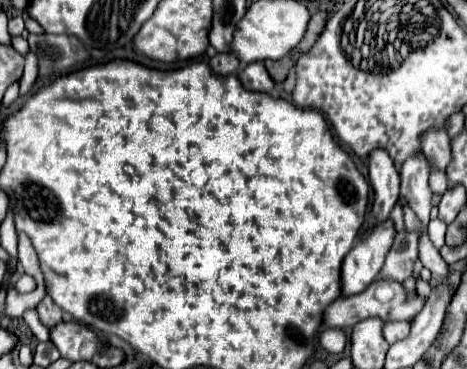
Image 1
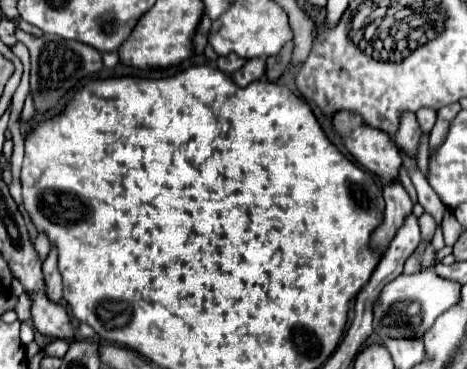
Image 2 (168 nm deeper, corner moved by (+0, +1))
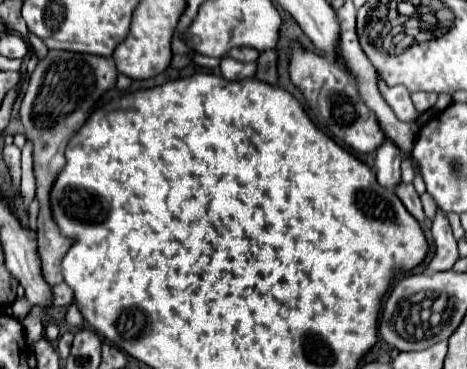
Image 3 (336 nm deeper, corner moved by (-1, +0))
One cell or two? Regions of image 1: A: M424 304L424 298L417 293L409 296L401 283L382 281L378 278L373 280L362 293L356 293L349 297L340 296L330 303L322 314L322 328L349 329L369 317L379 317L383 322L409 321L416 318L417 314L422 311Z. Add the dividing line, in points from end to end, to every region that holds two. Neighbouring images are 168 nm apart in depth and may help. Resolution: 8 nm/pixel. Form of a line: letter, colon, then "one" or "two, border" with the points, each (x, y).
A: one

